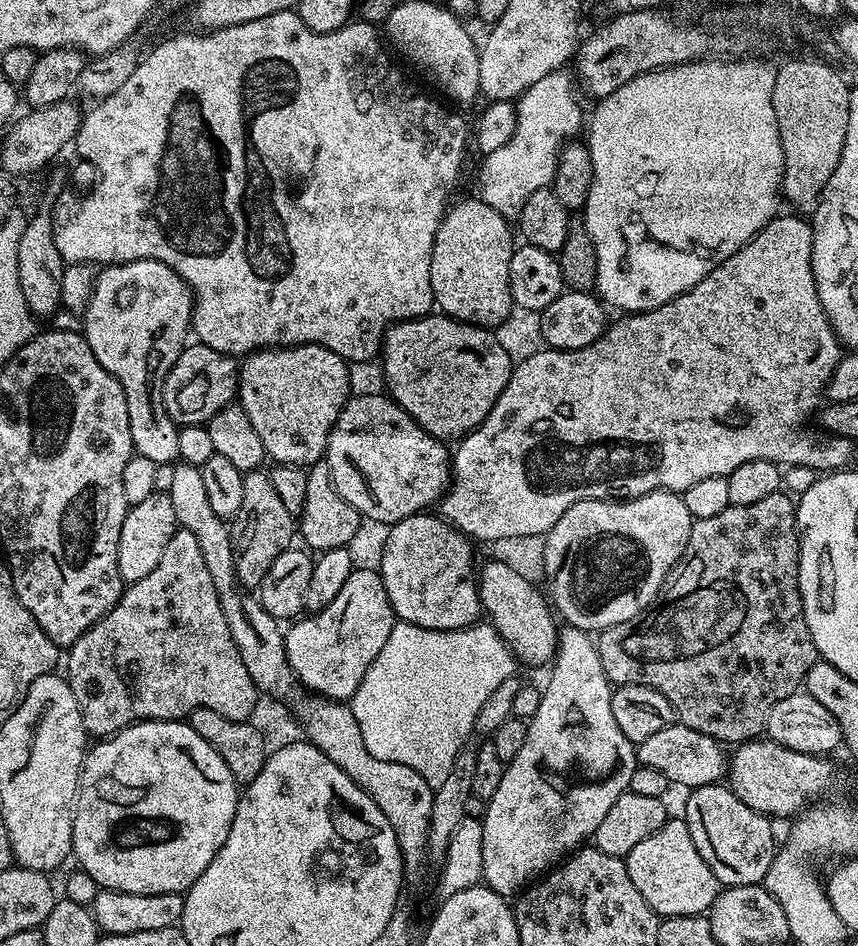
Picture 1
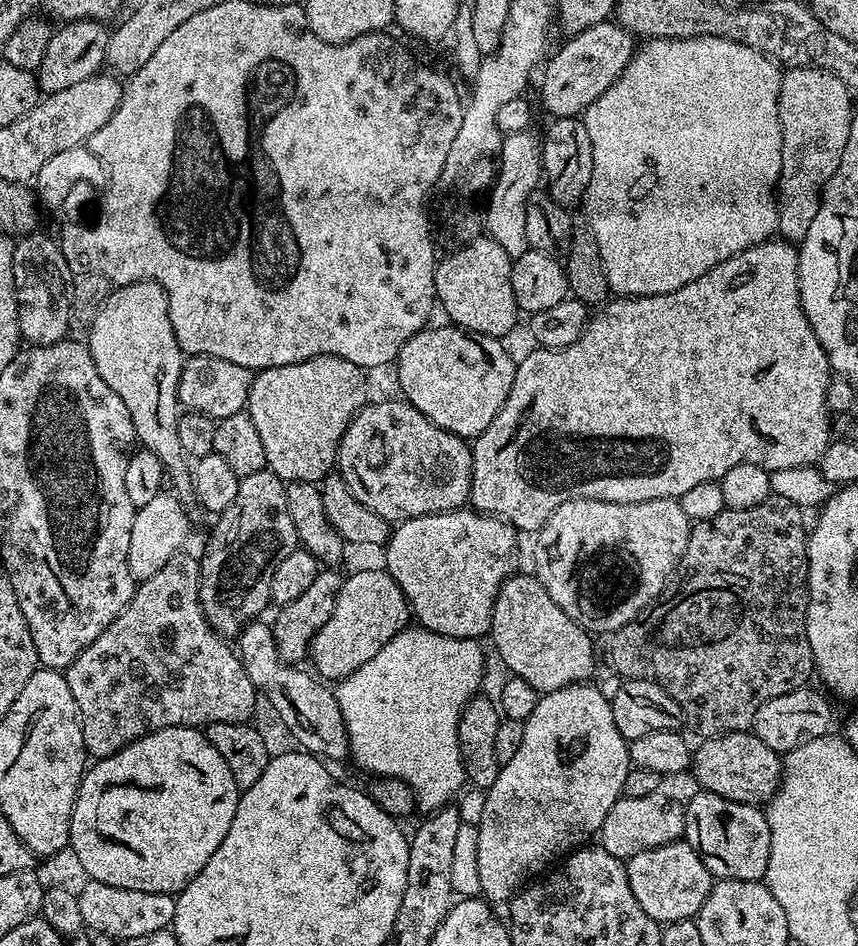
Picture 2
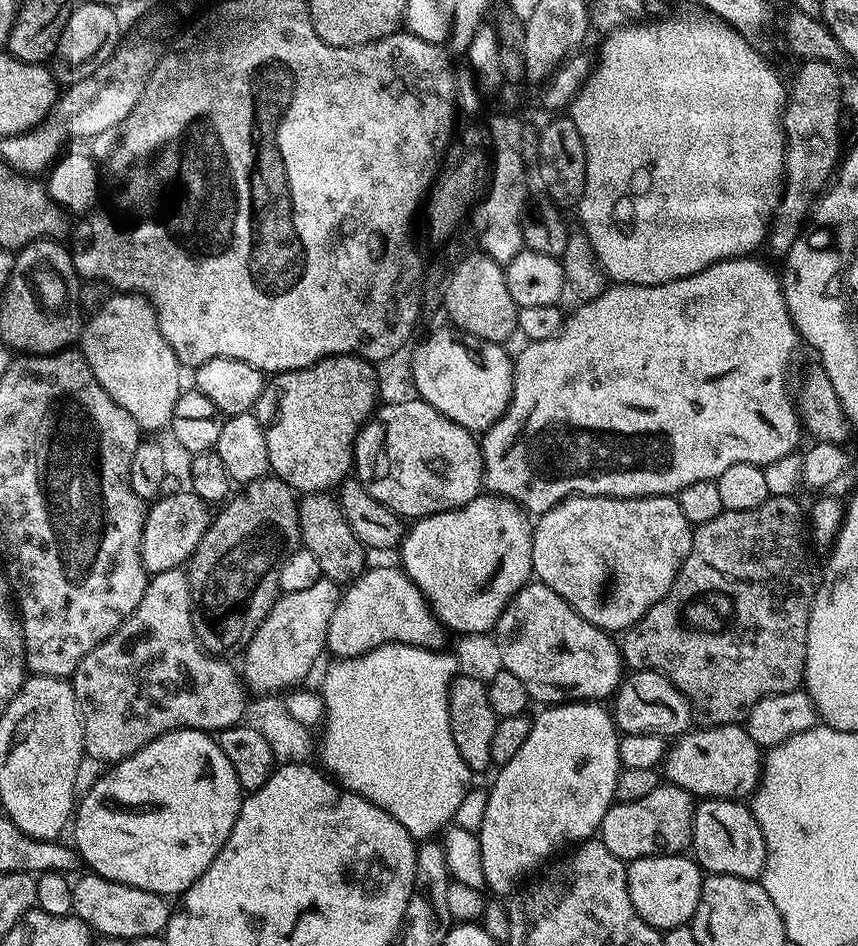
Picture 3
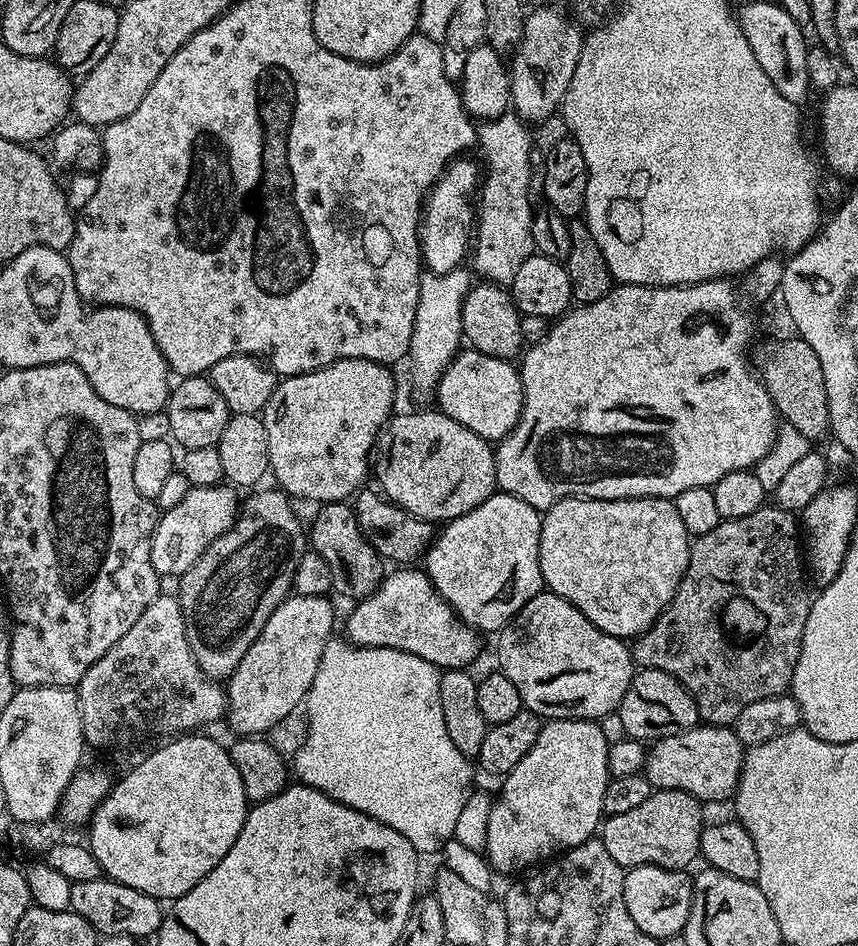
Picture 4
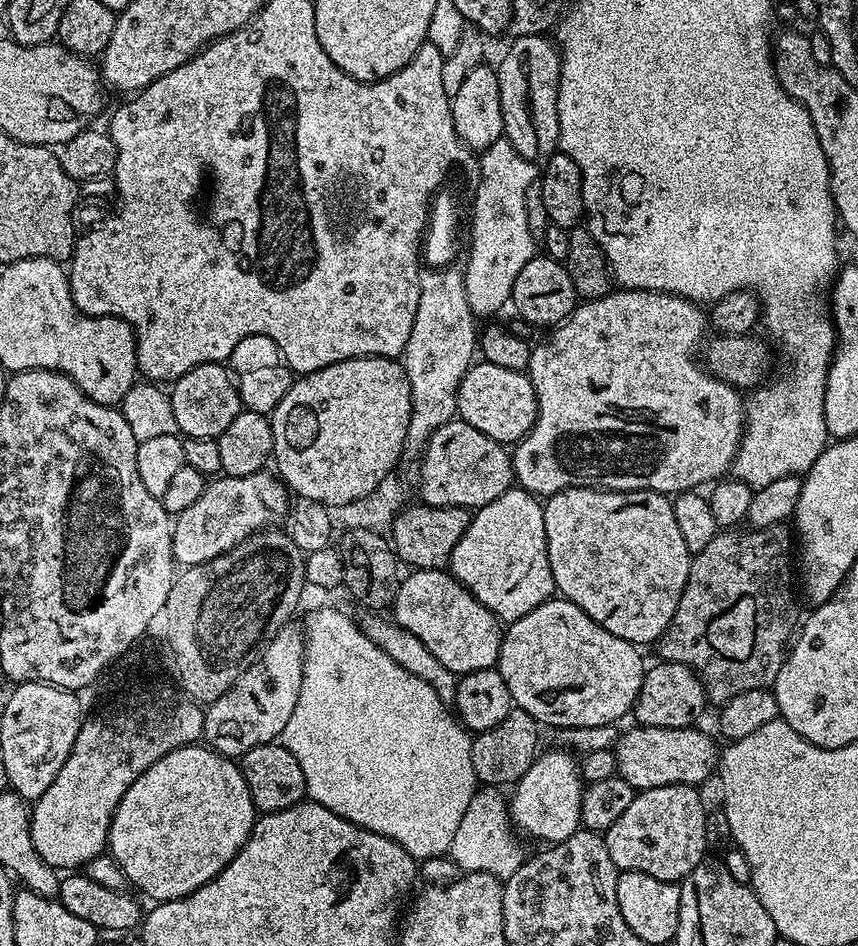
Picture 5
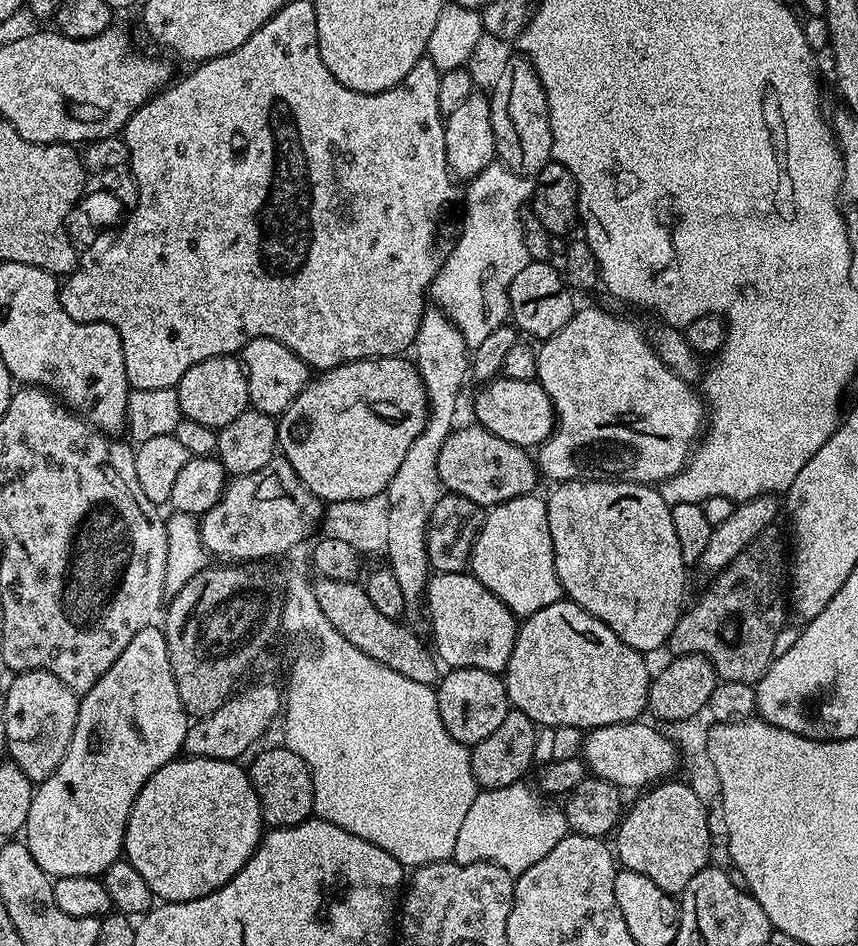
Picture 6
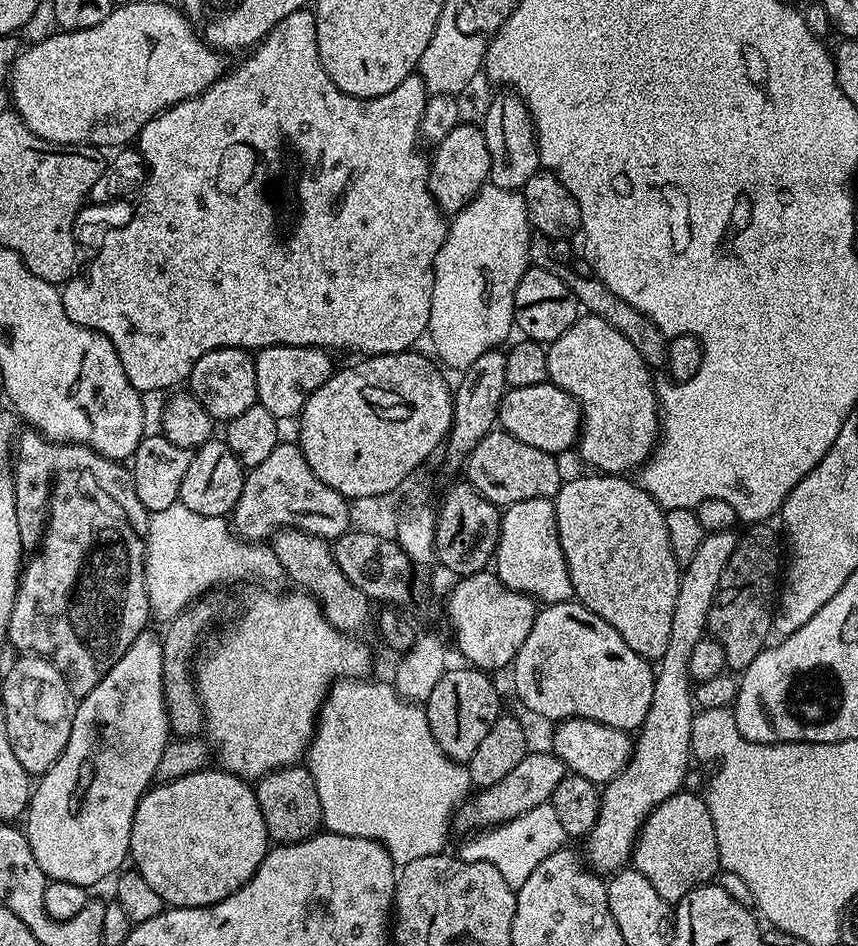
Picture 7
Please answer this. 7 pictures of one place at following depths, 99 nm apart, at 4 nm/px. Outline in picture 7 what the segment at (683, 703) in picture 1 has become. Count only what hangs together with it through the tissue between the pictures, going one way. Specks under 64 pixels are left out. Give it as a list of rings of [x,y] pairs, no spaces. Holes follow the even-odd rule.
[[[756,522],[745,536],[741,535],[736,541],[734,554],[730,554],[730,562],[726,562],[726,570],[720,579],[720,585],[716,591],[716,602],[708,615],[708,632],[712,639],[717,640],[726,650],[726,662],[732,670],[743,670],[758,658],[758,654],[769,643],[768,636],[773,635],[772,614],[776,611],[778,599],[778,577],[782,572],[782,560],[780,564],[780,540],[776,532],[764,522]]]

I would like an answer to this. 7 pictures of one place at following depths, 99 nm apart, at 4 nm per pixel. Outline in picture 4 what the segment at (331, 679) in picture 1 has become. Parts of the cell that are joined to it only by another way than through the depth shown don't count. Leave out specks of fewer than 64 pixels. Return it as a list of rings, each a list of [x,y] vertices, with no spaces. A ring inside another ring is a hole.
[[[404,566],[396,570],[400,572],[389,571],[384,579],[380,581],[379,588],[357,603],[360,605],[348,616],[347,639],[362,648],[397,648],[403,652],[414,654],[441,670],[450,668],[467,669],[482,651],[481,633],[477,632],[475,628],[471,628],[441,598],[436,587],[432,585],[432,580],[427,571],[417,568],[416,566]]]

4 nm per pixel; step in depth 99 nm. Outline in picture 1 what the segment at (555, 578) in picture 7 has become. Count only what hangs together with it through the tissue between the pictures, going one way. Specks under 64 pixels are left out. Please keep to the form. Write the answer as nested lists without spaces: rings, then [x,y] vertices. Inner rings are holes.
[[[417,514],[402,518],[387,529],[384,549],[380,552],[378,571],[386,586],[386,598],[390,598],[392,613],[397,621],[430,630],[458,630],[470,628],[482,616],[477,573],[472,570],[473,541],[439,515]]]

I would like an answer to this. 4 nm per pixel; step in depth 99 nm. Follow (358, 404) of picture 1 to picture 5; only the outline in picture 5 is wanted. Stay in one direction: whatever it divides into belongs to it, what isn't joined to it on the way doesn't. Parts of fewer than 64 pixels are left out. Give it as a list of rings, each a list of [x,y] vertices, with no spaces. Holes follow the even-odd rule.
[[[459,418],[437,429],[423,448],[423,458],[419,499],[431,508],[458,506],[475,510],[494,502],[514,484],[512,452]]]

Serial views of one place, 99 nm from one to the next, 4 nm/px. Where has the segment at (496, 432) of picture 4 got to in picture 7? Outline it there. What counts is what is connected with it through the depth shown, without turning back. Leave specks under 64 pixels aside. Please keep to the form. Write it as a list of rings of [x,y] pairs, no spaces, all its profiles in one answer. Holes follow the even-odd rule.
[[[551,382],[509,388],[500,400],[498,424],[503,431],[518,438],[518,442],[526,442],[526,446],[538,446],[538,450],[553,454],[561,454],[571,444],[573,447],[582,431],[580,405],[570,393],[563,392]]]

